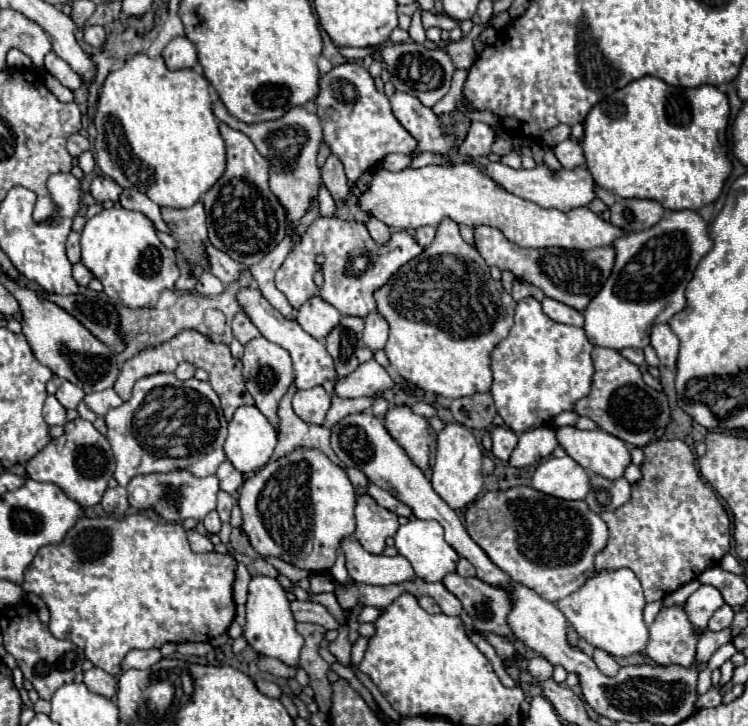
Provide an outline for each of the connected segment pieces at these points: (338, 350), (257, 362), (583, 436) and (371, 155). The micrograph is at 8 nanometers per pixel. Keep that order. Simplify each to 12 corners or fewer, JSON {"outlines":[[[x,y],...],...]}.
{"outlines":[[[342,316],[326,338],[338,378],[374,356],[362,318]],[[254,338],[244,380],[258,410],[278,430],[278,402],[294,382],[290,354]],[[556,428],[582,468],[608,480],[632,462],[626,442],[604,430]],[[360,64],[320,78],[324,142],[352,184],[416,138]]]}

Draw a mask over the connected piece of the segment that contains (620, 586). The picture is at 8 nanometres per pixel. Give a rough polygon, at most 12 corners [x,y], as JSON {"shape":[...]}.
{"shape":[[596,572],[558,608],[614,658],[648,642],[640,580]]}

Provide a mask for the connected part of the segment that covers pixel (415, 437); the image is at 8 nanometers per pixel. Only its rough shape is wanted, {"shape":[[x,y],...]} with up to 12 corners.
{"shape":[[410,406],[384,426],[420,470],[432,466],[436,432]]}

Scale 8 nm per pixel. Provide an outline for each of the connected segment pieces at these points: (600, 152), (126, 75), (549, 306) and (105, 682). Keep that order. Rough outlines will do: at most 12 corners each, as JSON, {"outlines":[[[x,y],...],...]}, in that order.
{"outlines":[[[644,76],[584,120],[594,182],[666,210],[732,172],[728,98]],[[130,56],[100,92],[96,164],[164,208],[224,174],[208,80]],[[542,300],[542,310],[554,320],[584,326],[582,312],[552,300]],[[100,668],[84,672],[90,692],[104,698],[116,694],[116,680]]]}

